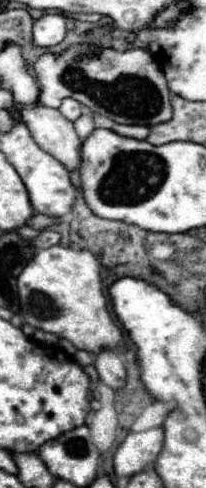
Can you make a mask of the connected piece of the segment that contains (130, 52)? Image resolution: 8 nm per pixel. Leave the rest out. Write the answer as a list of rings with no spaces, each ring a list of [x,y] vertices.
[[[74,44],[60,54],[46,52],[34,62],[34,74],[40,84],[40,104],[60,108],[64,98],[76,98],[92,112],[118,124],[160,124],[170,120],[170,90],[164,72],[144,48],[116,50],[96,48],[92,44]]]

